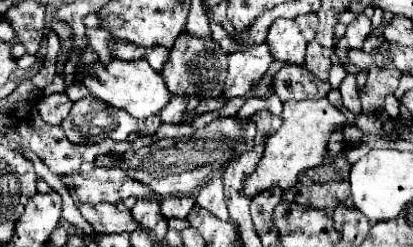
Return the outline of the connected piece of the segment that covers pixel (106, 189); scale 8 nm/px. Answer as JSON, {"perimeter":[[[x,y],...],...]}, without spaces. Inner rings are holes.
{"perimeter":[[[94,167],[90,173],[70,173],[62,175],[66,189],[74,189],[80,203],[98,205],[98,203],[118,203],[126,197],[146,199],[150,197],[148,187],[142,187],[138,181],[130,179],[122,169],[104,169]]]}

